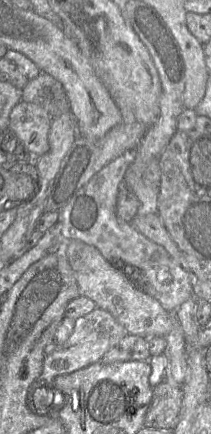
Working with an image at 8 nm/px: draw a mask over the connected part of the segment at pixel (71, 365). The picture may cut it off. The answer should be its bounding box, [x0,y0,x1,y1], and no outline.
[28,307,129,408]

